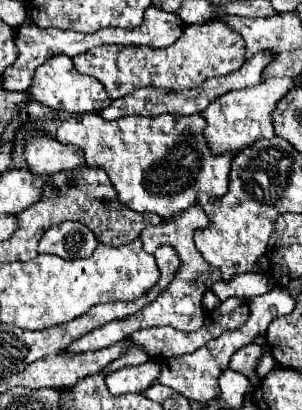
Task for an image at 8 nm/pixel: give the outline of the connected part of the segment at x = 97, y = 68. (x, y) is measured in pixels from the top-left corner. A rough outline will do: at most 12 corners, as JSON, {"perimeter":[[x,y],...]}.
{"perimeter":[[222,20],[166,48],[100,46],[74,58],[112,100],[190,90],[244,64]]}

